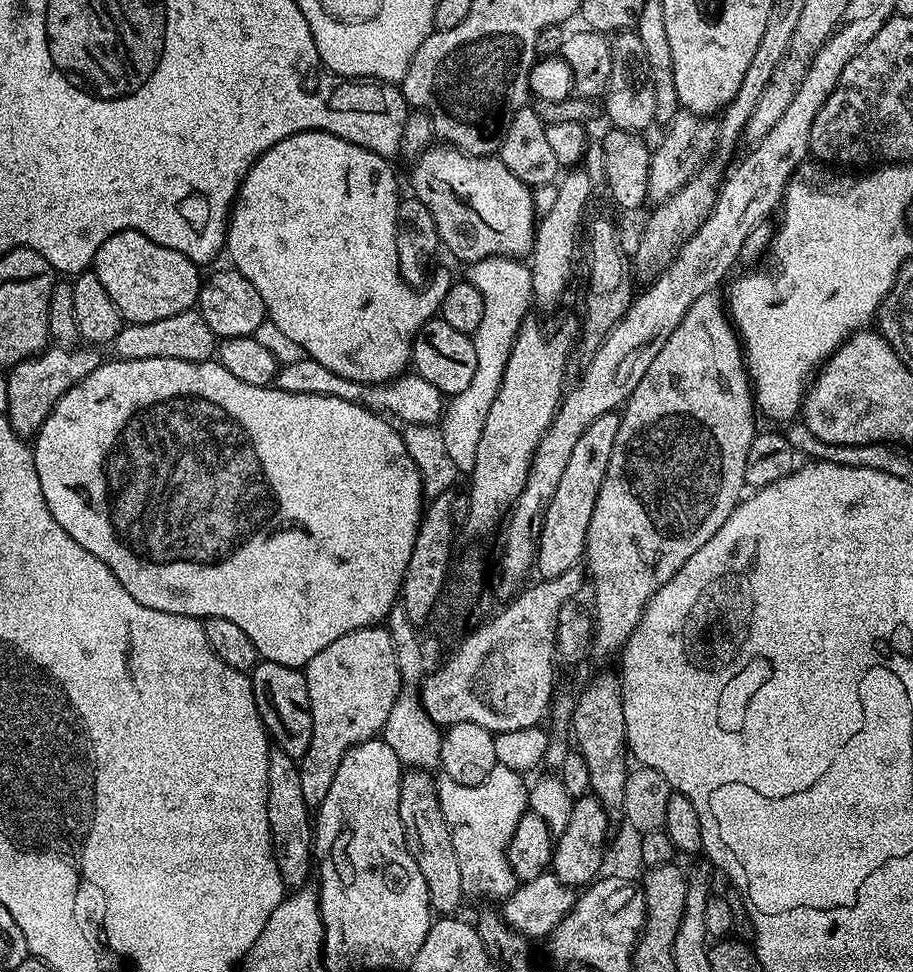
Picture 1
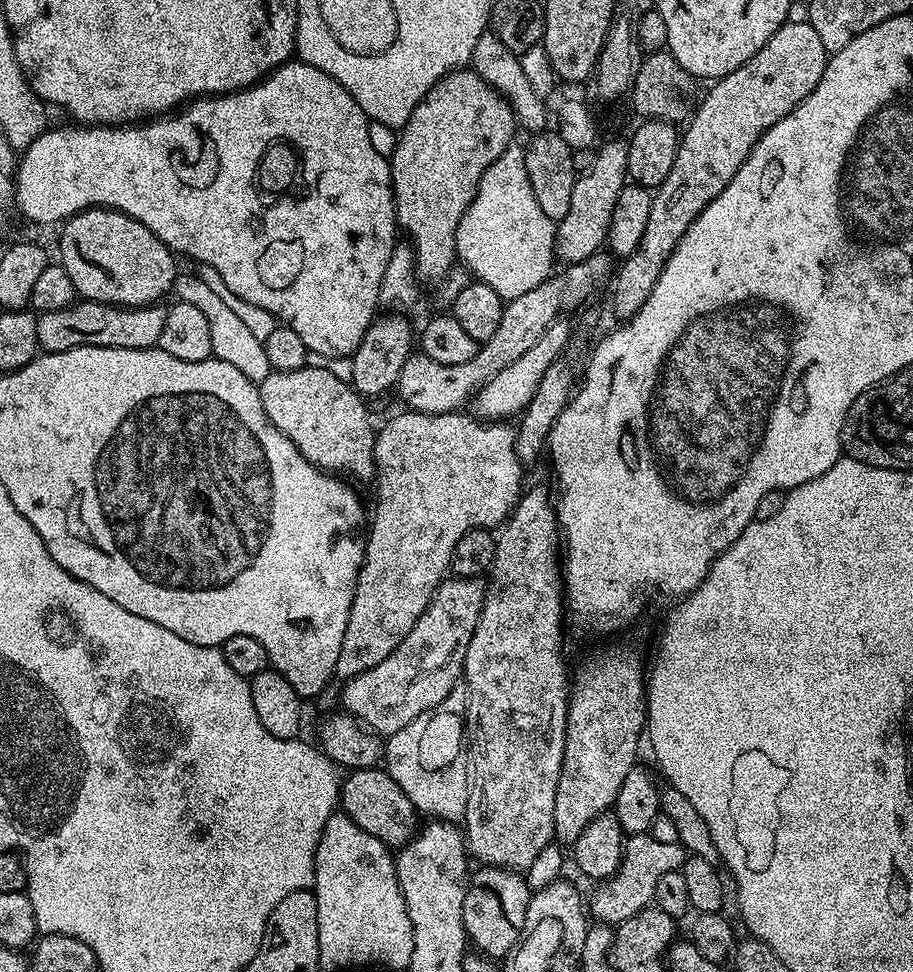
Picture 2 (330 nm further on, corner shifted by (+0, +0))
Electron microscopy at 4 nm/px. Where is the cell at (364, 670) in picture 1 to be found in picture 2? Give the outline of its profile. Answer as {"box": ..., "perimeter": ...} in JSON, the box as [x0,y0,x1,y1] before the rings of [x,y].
{"box":[336,410,522,678],"perimeter":[[[460,410],[437,416],[403,411],[379,425],[376,433],[376,513],[370,516],[364,565],[358,574],[342,650],[338,650],[336,676],[340,678],[351,678],[378,666],[382,658],[395,650],[398,642],[414,630],[414,622],[422,618],[436,587],[449,575],[458,538],[475,528],[499,529],[512,515],[522,495],[522,465],[516,453],[516,428],[511,423],[485,422],[472,414],[463,416],[465,413]]]}

